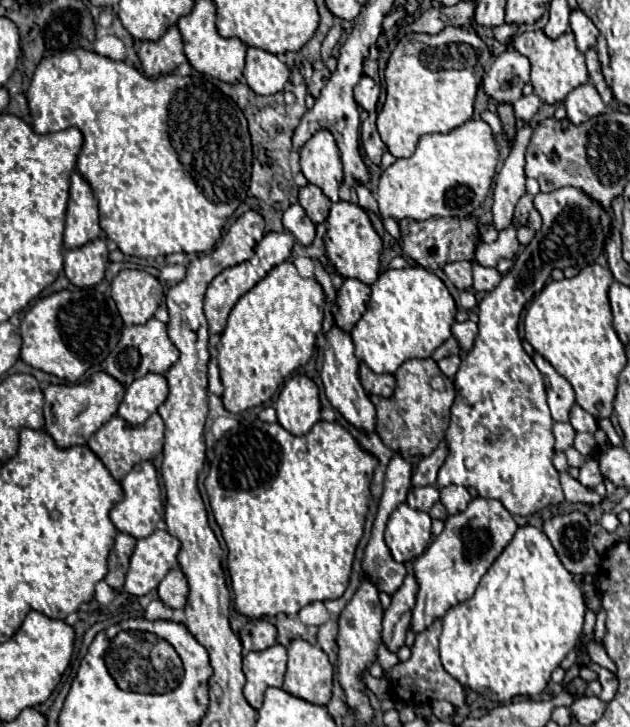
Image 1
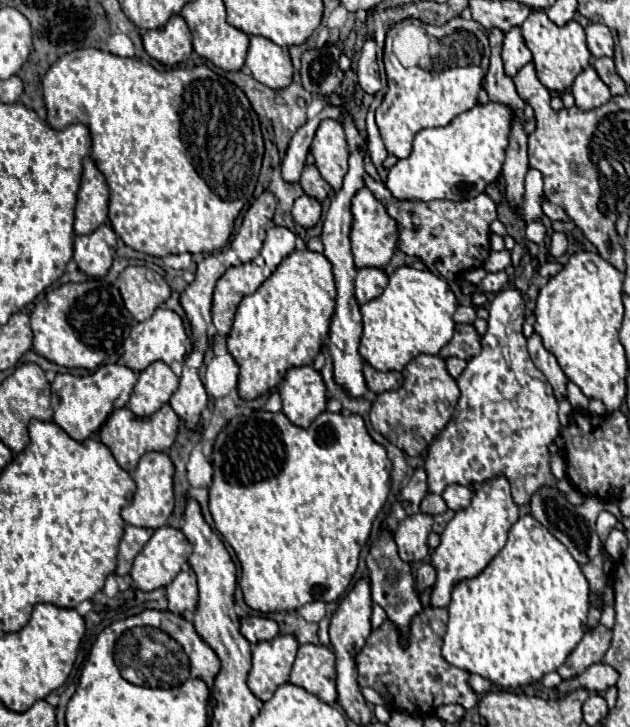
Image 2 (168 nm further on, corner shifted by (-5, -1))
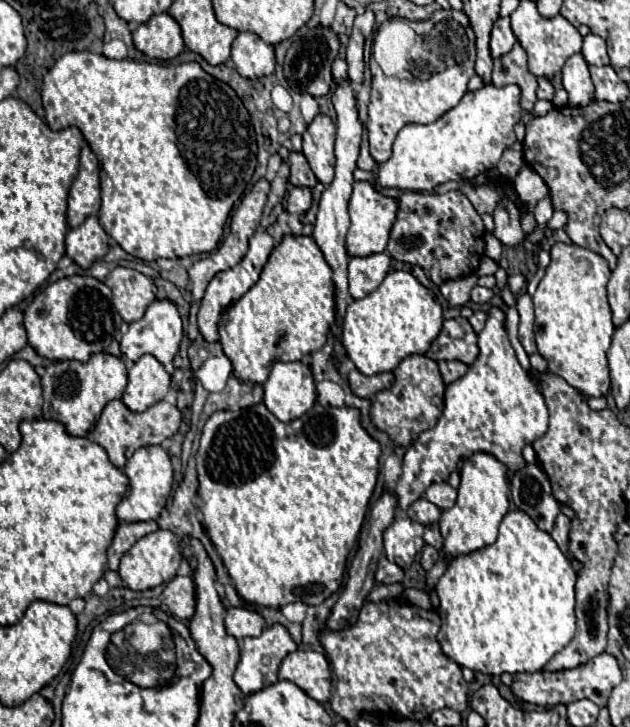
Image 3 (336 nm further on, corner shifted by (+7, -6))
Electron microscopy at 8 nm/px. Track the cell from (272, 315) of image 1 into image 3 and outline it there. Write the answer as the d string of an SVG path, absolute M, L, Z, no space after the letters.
M288 234L270 252L258 282L222 314L218 332L224 354L232 360L234 374L242 382L264 384L276 360L294 362L320 350L334 320L332 268L324 262L324 254L320 254L312 236Z

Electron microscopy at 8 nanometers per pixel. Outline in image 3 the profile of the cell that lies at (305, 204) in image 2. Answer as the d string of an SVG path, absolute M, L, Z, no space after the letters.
M294 186L288 194L288 200L286 200L286 208L288 212L300 212L304 214L310 204L312 204L312 190L308 190L306 186Z

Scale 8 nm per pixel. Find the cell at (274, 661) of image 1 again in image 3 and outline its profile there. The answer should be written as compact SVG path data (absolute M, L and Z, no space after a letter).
M272 624L266 626L262 630L260 636L248 636L242 640L242 656L240 662L236 666L234 672L234 682L238 684L238 688L248 696L252 692L258 692L270 684L274 684L278 680L278 666L284 660L284 656L288 656L290 652L294 652L298 648L298 644L292 640L292 636L288 634L288 630L282 624Z

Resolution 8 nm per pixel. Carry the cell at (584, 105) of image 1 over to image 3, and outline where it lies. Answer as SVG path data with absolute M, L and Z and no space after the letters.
M580 52L572 54L564 64L562 84L572 106L588 106L594 100L594 86L590 80L588 64Z

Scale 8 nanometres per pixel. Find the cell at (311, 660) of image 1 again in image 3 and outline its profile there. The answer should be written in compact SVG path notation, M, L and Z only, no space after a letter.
M296 650L288 654L280 664L278 678L294 682L320 704L326 704L332 696L332 672L322 652Z

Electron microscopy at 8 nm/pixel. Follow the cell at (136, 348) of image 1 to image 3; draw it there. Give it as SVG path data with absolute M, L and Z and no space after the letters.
M156 300L148 306L146 314L132 322L128 332L122 336L120 340L120 350L124 352L126 358L130 358L132 362L136 362L140 356L144 354L152 354L156 356L162 364L168 364L172 362L172 358L176 356L178 348L180 348L180 340L182 340L182 320L180 320L180 314L178 314L178 308L172 300Z

